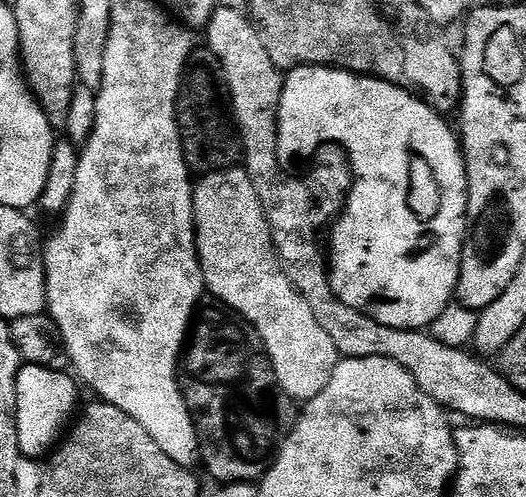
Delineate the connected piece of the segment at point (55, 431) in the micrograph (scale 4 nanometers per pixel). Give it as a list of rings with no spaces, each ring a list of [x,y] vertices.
[[[28,365],[20,369],[17,376],[17,440],[22,457],[43,460],[56,449],[76,413],[75,401],[79,398],[80,387],[77,382],[75,387],[74,381],[70,373],[61,370]]]

